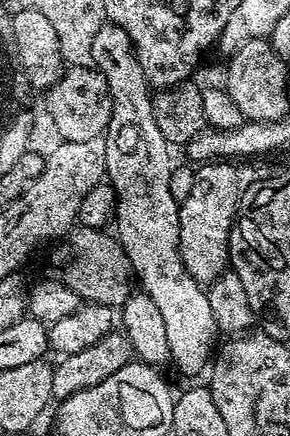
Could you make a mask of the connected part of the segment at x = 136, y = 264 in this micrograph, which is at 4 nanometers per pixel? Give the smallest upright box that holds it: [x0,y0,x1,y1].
[91,32,219,374]

